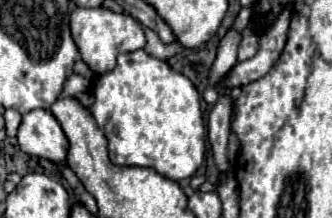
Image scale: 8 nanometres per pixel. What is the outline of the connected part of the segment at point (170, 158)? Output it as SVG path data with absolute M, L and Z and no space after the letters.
M134 50L118 56L118 64L112 72L96 78L94 86L94 106L92 114L100 130L108 138L110 160L118 166L146 166L154 168L160 176L170 180L184 180L194 176L194 172L204 162L206 152L206 126L200 110L200 94L184 74L172 70L164 60L152 58L144 50Z

